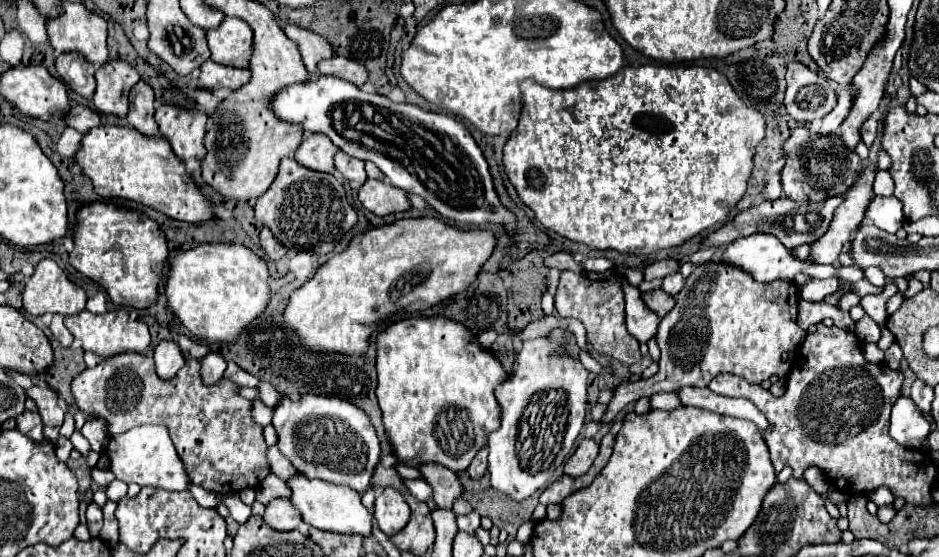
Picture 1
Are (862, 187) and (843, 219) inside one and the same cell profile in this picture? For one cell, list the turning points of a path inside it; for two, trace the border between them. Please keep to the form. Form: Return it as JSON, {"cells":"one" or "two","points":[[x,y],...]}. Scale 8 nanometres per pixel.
{"cells":"one","points":[[854,204]]}

